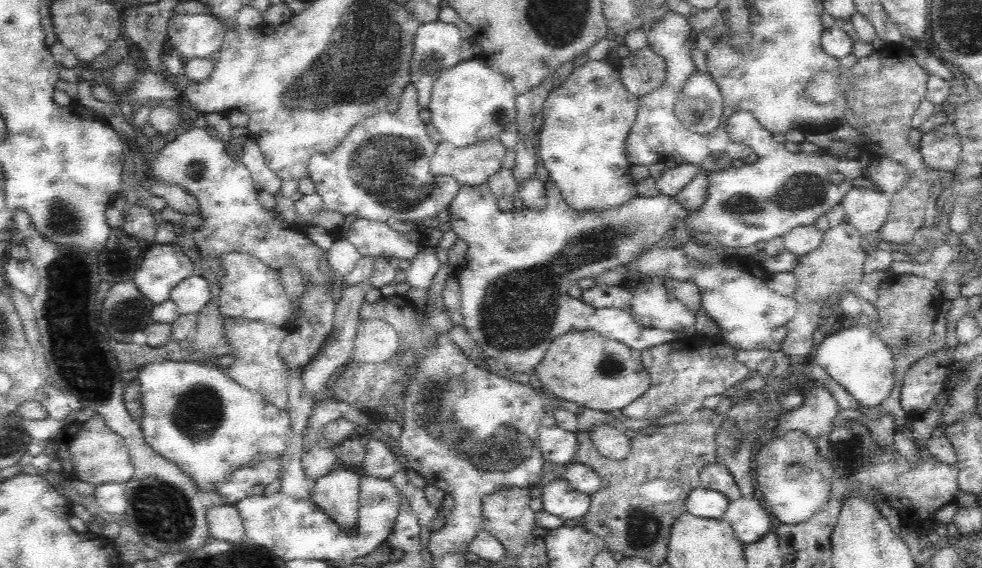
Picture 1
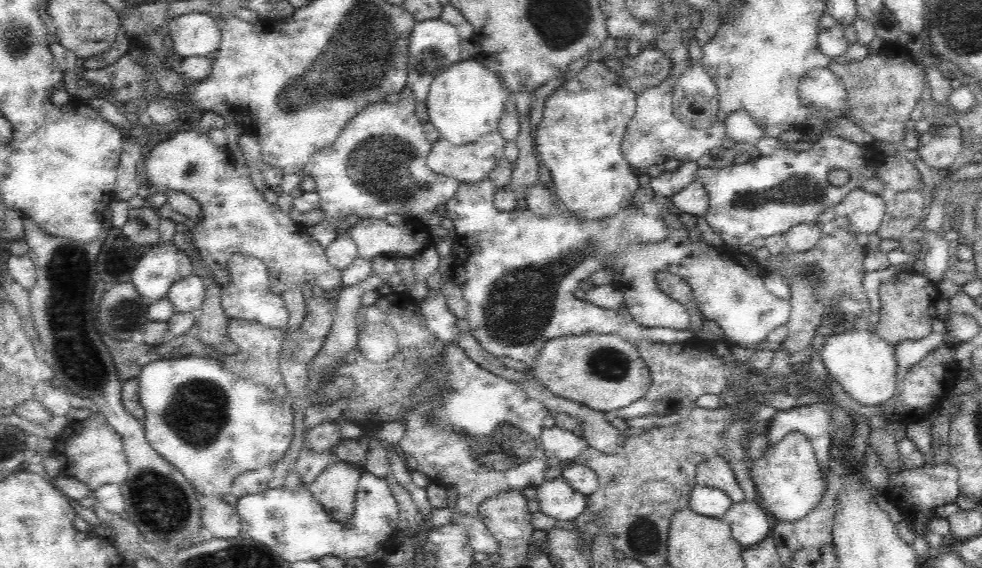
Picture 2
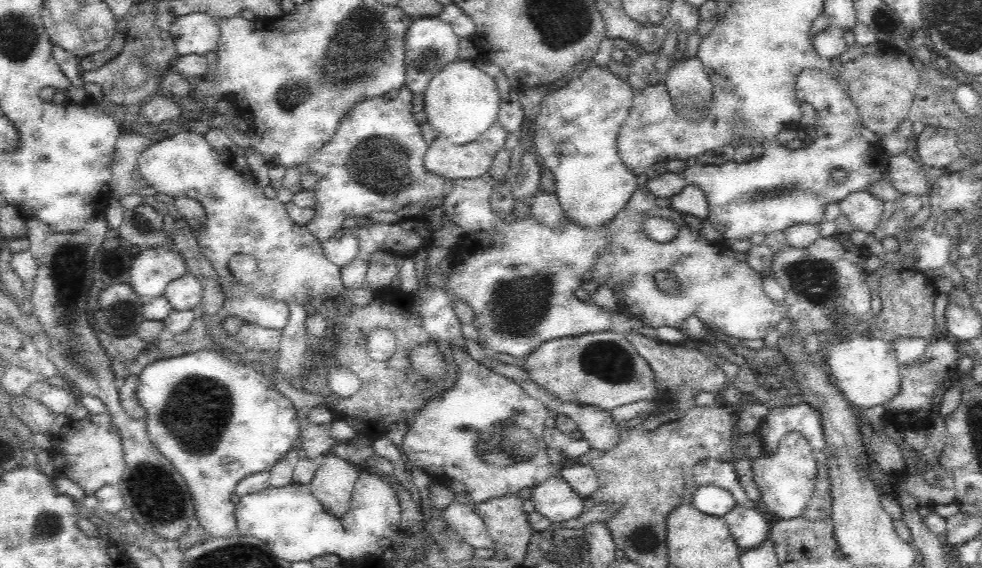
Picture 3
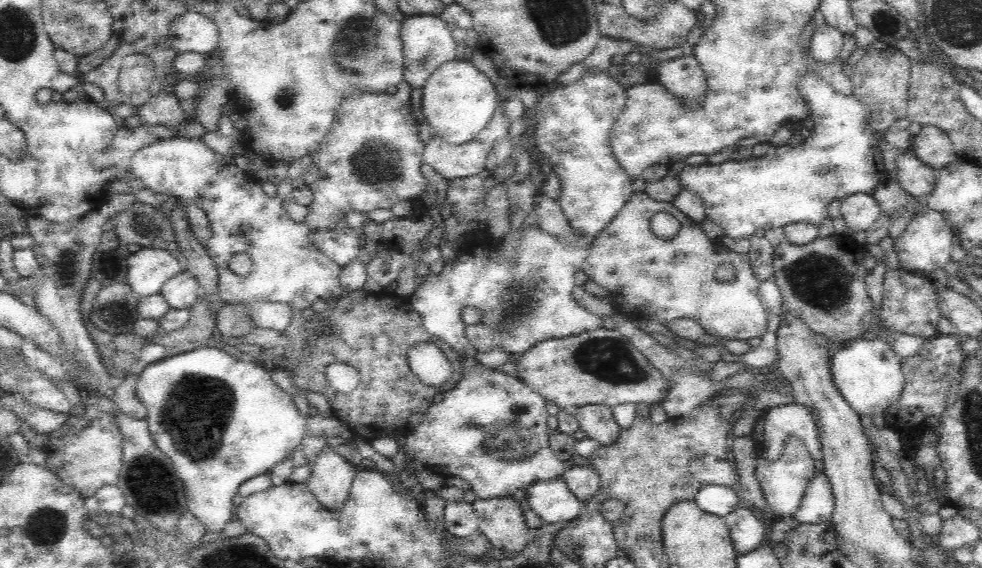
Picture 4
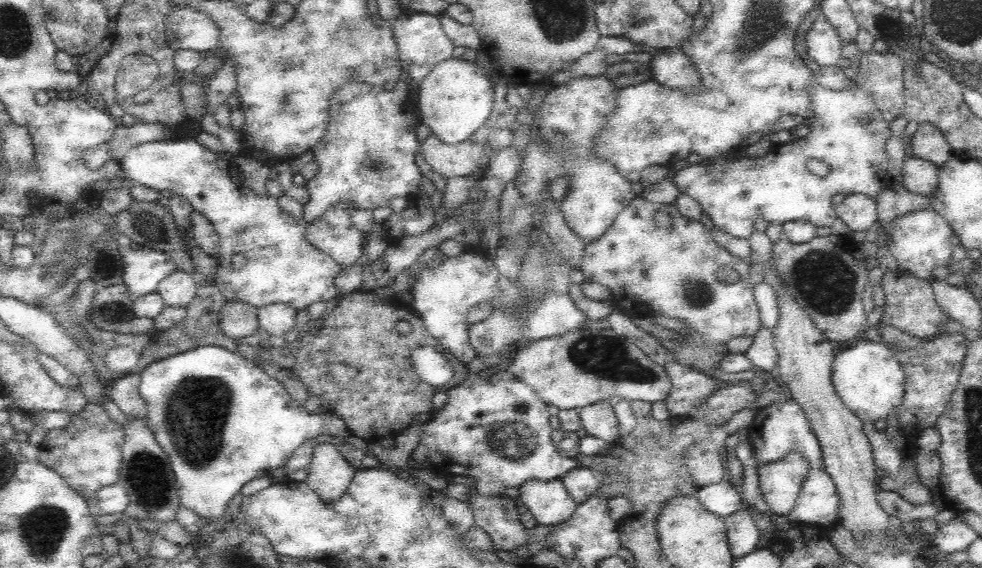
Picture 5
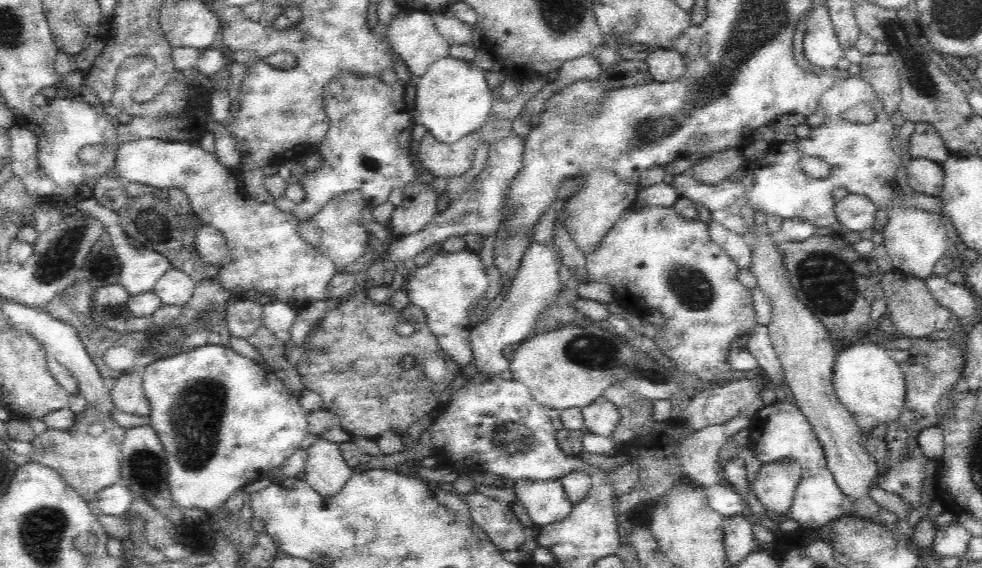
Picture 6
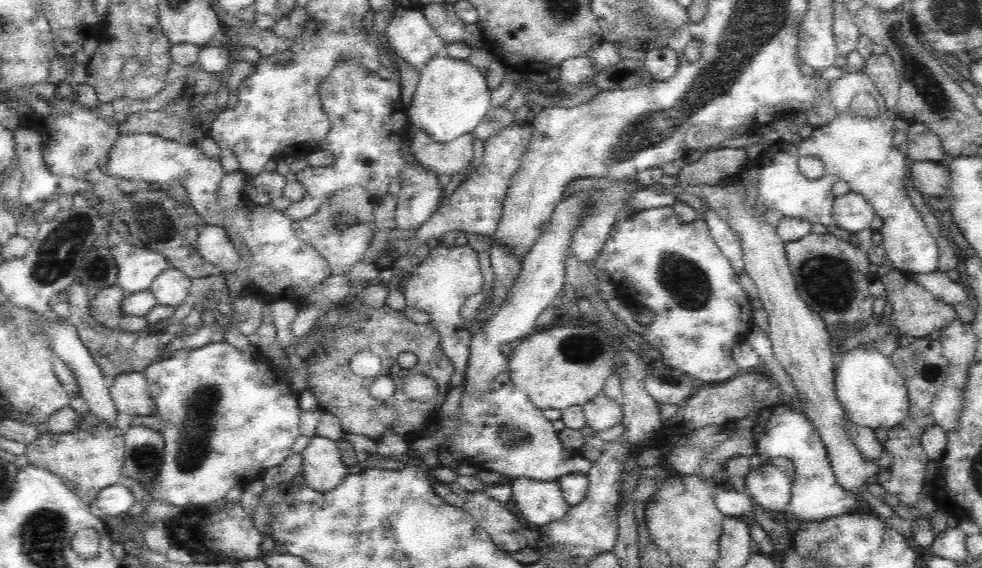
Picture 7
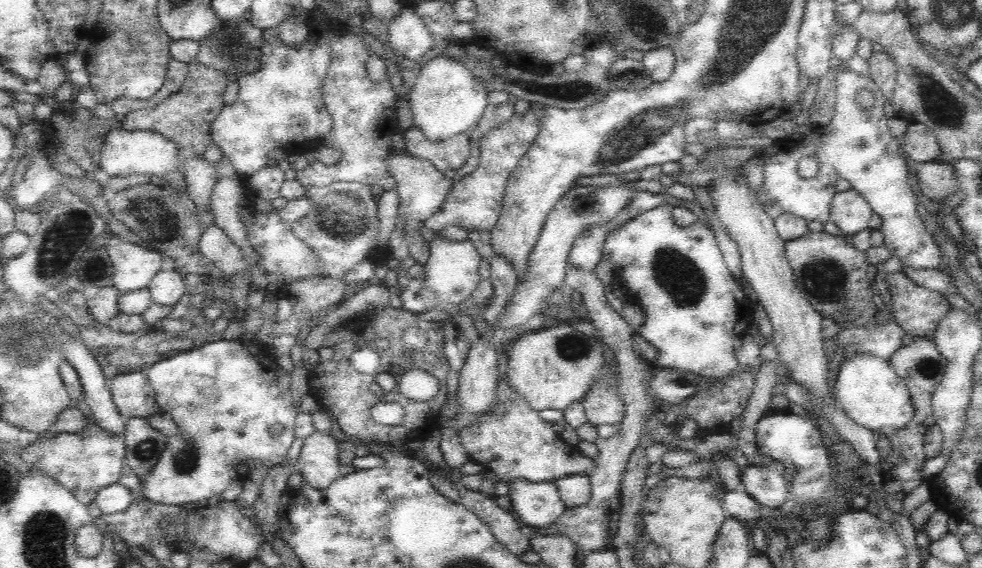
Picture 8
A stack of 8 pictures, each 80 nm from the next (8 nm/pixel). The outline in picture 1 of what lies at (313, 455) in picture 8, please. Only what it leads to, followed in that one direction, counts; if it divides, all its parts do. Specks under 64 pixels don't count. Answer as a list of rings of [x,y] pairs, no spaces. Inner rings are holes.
[[[339,464],[317,478],[310,492],[311,499],[346,534],[358,525],[360,478],[359,469]]]

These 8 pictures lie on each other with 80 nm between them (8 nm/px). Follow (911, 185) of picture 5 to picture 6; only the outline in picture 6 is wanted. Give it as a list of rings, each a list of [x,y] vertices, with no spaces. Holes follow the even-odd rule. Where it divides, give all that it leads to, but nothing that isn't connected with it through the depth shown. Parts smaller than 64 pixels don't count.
[[[912,159],[907,166],[907,179],[917,193],[939,196],[942,192],[944,169],[928,159]]]

